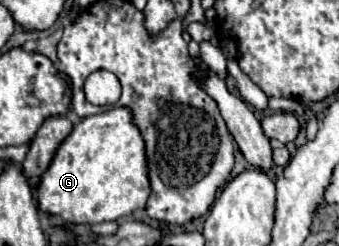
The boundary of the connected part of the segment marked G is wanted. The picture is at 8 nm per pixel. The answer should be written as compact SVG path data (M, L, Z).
M113 107L107 113L81 119L57 147L51 165L35 187L35 197L39 211L59 215L67 223L115 221L143 209L149 197L145 145L133 127L129 109Z

